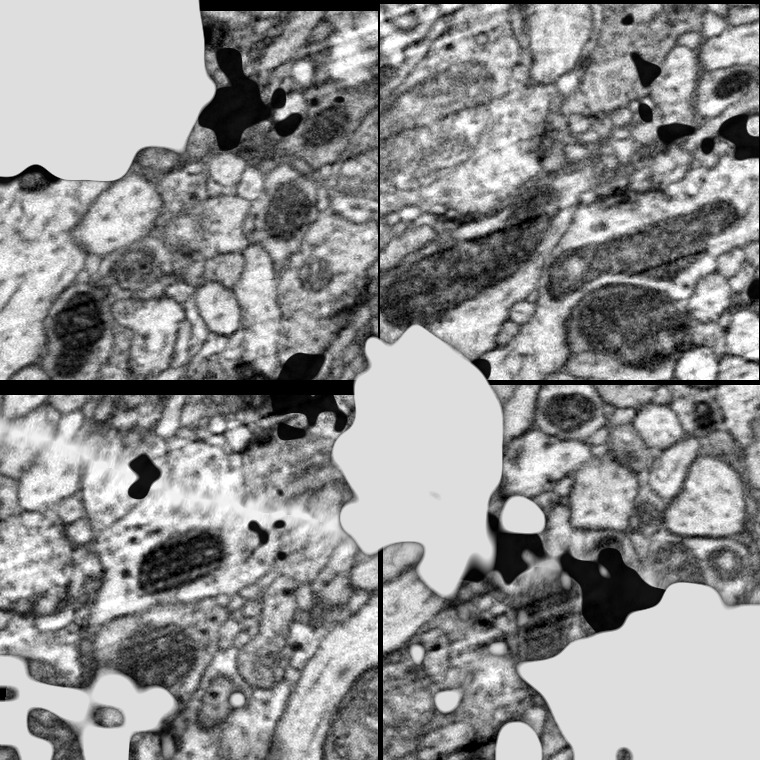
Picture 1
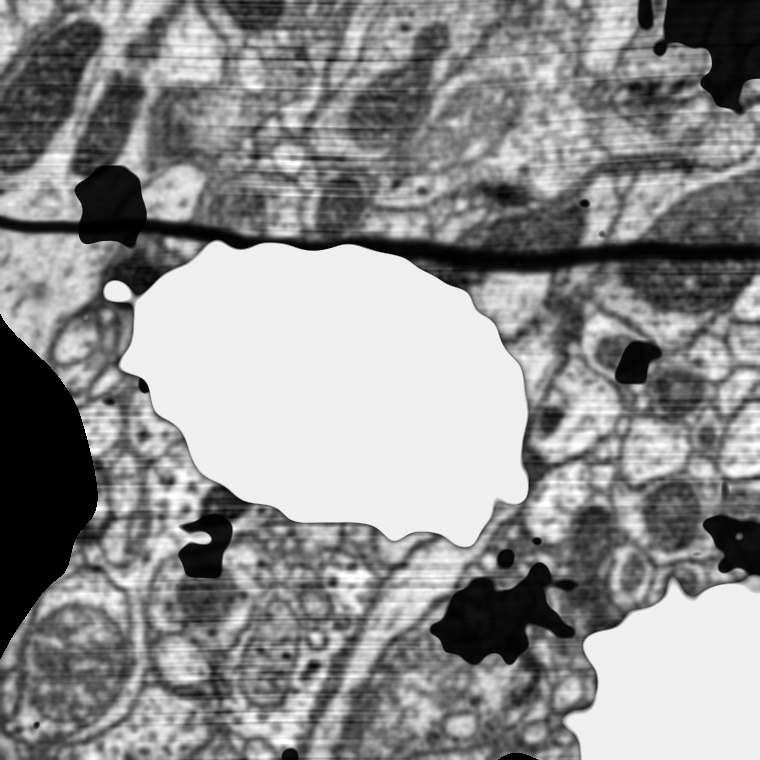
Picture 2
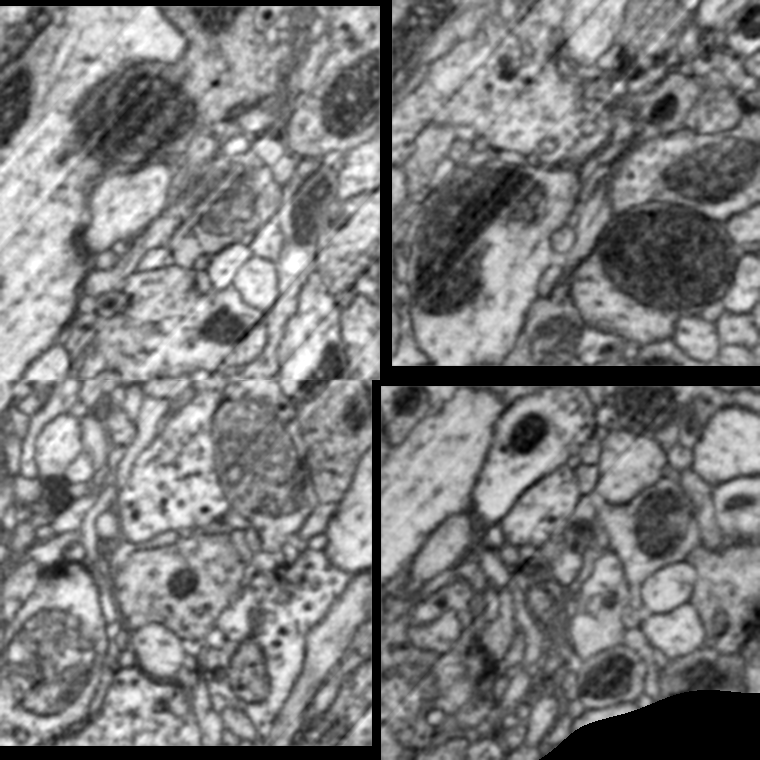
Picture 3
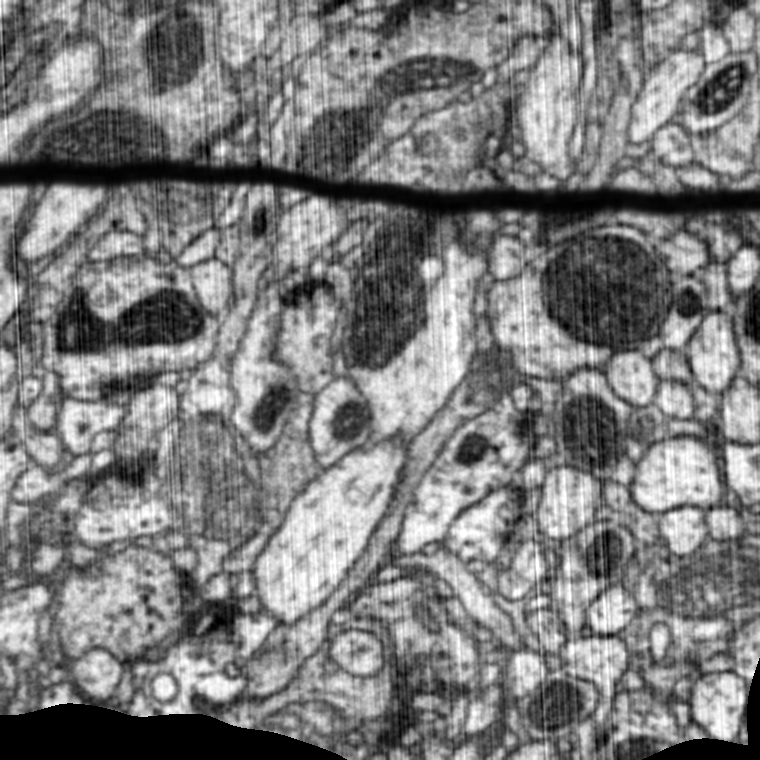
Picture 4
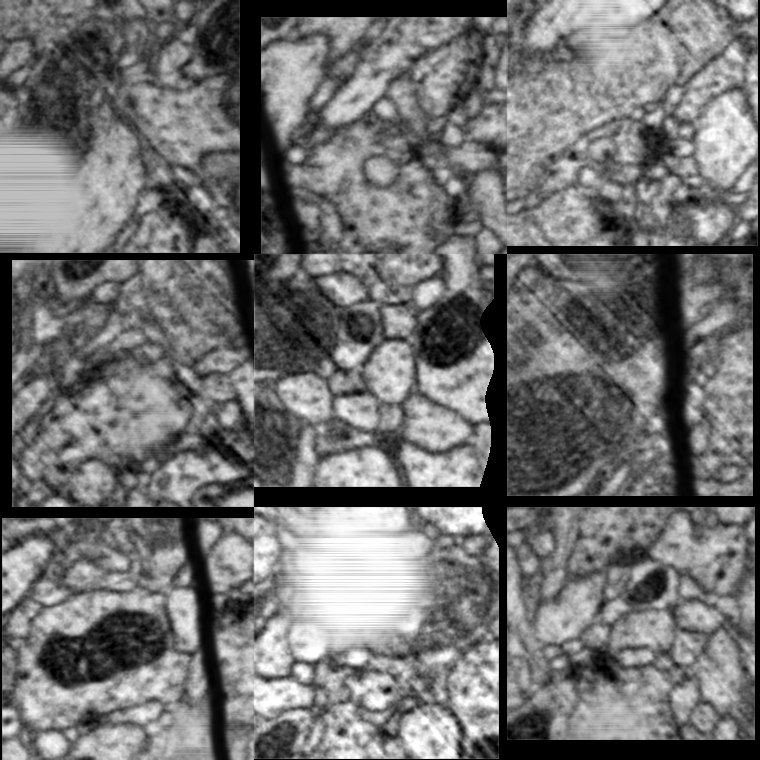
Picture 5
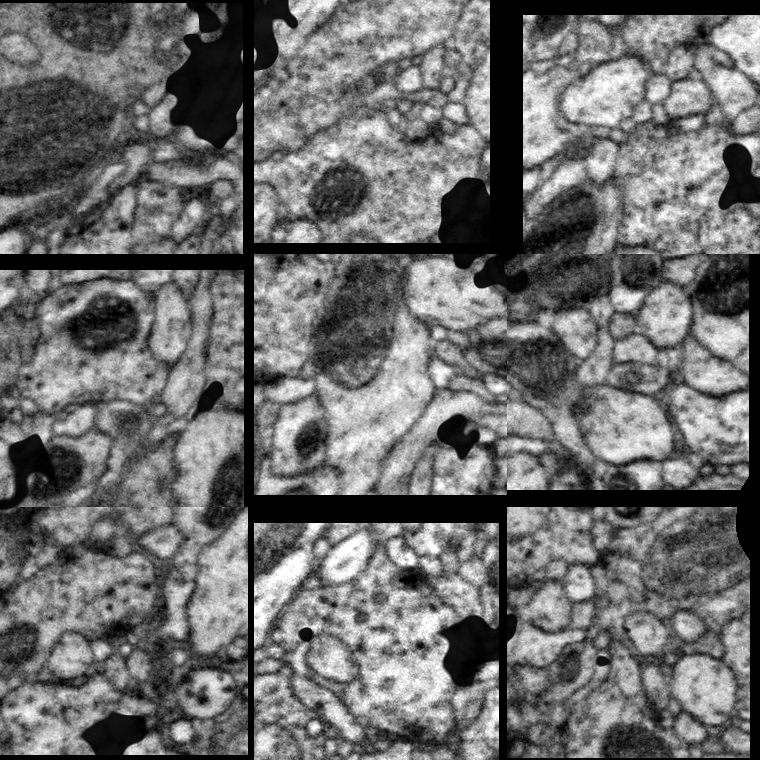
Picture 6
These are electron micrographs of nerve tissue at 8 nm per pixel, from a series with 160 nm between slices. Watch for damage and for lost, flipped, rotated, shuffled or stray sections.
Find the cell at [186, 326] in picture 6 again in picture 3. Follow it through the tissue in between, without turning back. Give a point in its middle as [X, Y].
[257, 280]

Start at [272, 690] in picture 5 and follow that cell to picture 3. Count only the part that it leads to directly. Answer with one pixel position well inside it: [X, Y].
[677, 634]

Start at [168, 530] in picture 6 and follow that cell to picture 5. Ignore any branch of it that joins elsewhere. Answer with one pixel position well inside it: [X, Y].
[226, 360]

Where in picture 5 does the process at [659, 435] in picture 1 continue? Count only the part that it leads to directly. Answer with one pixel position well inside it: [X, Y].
[307, 396]

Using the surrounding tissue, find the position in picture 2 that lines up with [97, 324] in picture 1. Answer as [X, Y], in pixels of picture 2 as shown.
[160, 257]

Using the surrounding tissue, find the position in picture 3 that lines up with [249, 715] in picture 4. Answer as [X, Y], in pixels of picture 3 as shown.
[309, 687]

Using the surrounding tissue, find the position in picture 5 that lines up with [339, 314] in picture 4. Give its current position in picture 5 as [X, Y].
[9, 120]

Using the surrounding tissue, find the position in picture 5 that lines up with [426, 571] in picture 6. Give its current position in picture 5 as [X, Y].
[413, 131]

